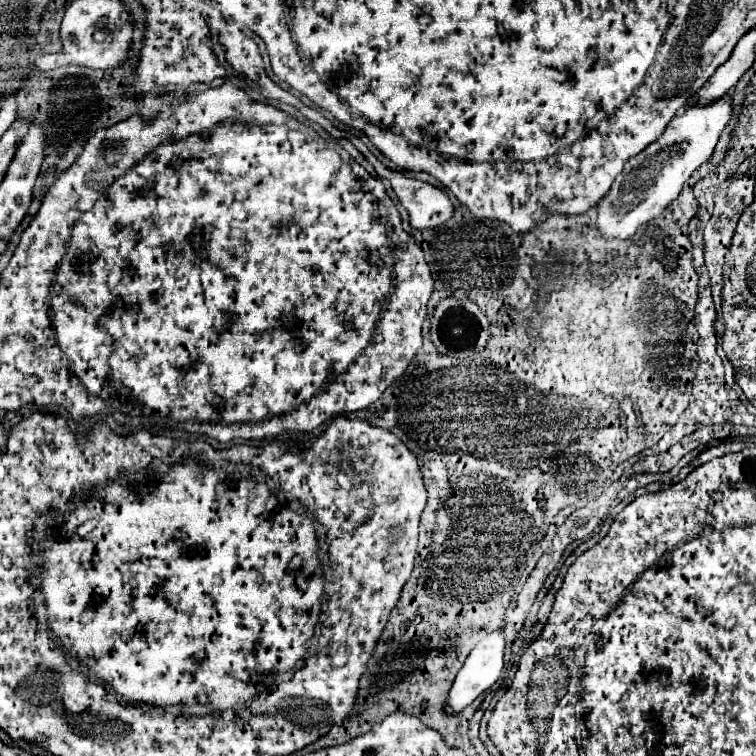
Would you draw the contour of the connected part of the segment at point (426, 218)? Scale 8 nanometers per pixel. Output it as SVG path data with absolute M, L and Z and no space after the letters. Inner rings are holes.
M346 132L346 136L348 136L348 138L352 140L352 144L370 160L370 164L374 166L374 170L378 172L378 176L380 176L380 178L386 178L386 180L392 184L396 196L400 198L402 206L404 206L404 208L408 210L408 214L410 214L410 224L412 224L412 228L436 228L436 226L440 226L440 224L444 224L446 220L452 218L454 206L452 206L452 202L450 202L450 198L448 198L448 194L446 194L444 190L440 190L440 188L436 188L436 186L432 186L432 184L428 184L428 182L408 178L408 176L404 176L402 172L398 172L398 170L386 168L386 166L366 148L366 144L362 142L360 136L356 136L356 134L352 134L352 132Z

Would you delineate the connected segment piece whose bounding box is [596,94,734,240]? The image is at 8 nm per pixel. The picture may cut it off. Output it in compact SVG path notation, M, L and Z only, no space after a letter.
M726 94L718 100L712 100L708 104L694 104L690 102L682 112L678 112L662 136L648 144L644 152L628 160L620 176L614 180L612 188L604 194L604 200L598 204L598 222L604 238L618 238L628 240L634 236L634 232L650 222L652 218L660 216L662 210L678 198L684 182L690 178L690 174L700 168L714 152L716 142L720 140L720 134L732 120L734 112L734 96Z

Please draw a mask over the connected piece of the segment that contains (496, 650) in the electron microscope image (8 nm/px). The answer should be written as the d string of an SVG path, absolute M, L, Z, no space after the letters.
M494 630L470 650L448 694L448 706L454 712L462 712L500 678L504 670L504 648L504 632Z

